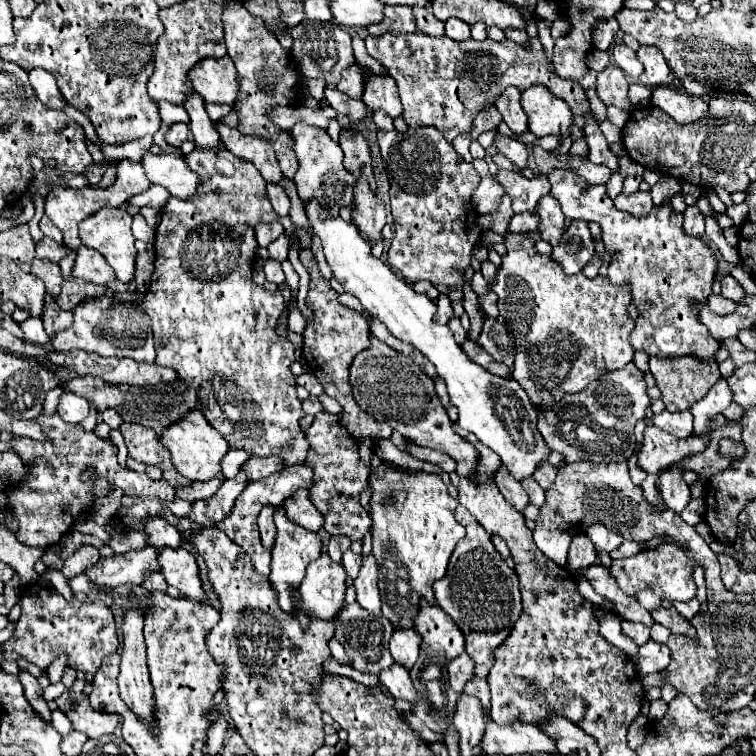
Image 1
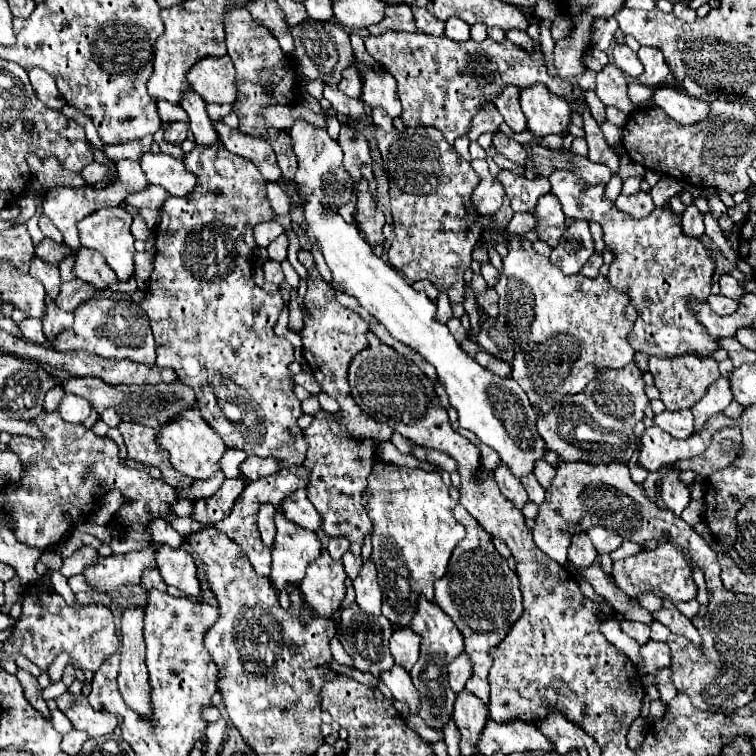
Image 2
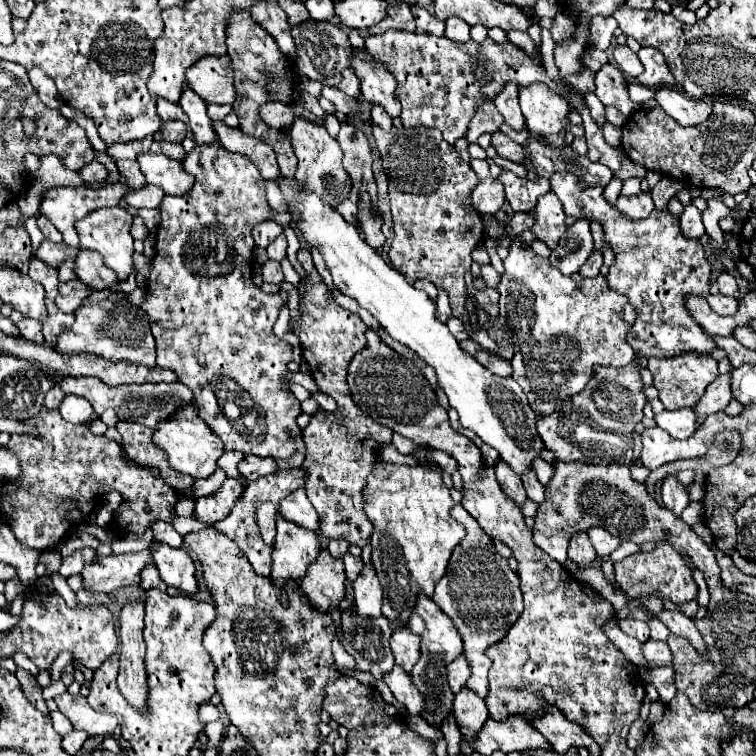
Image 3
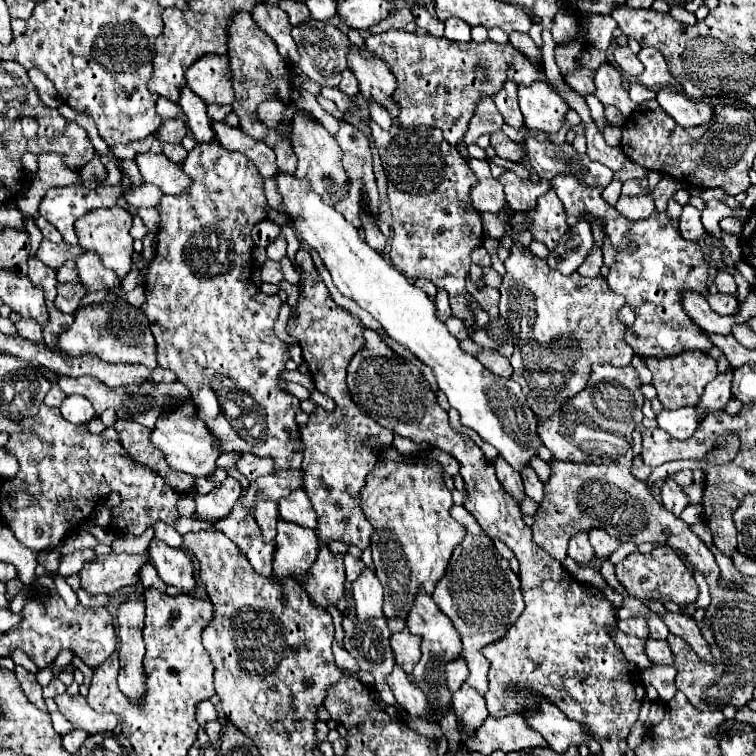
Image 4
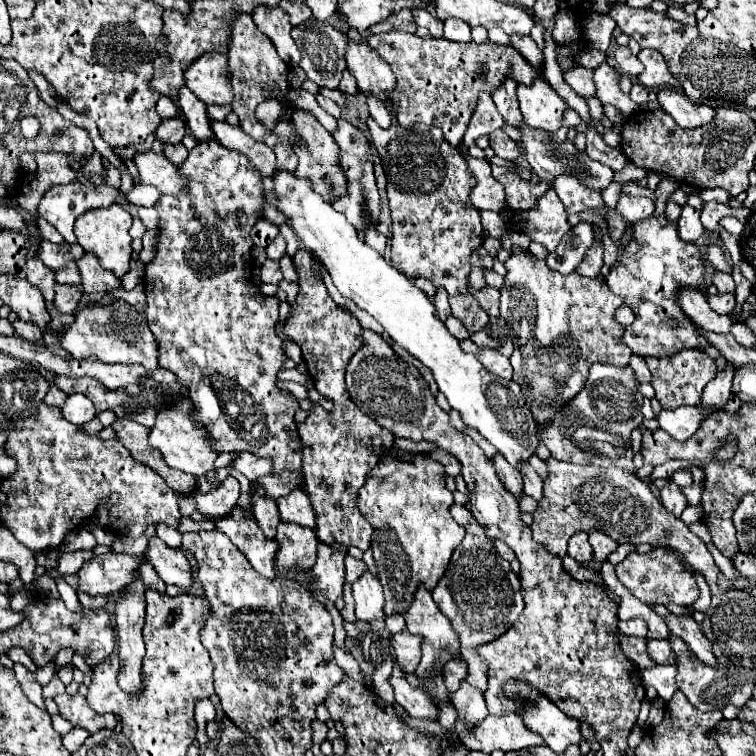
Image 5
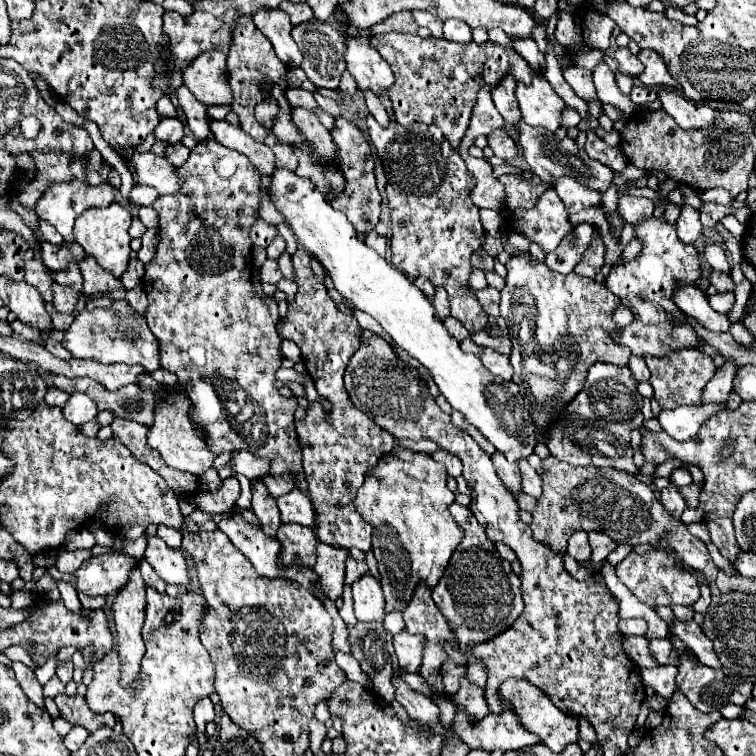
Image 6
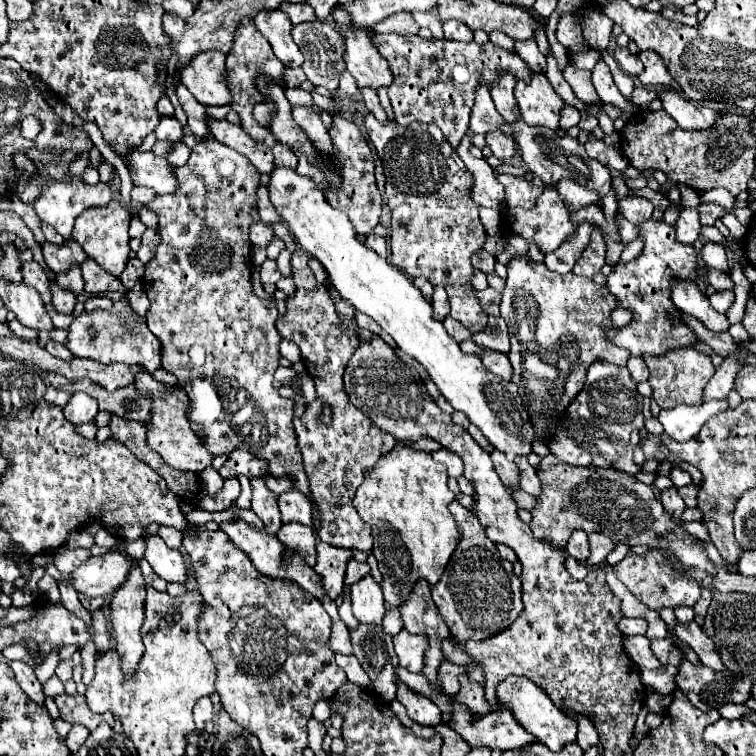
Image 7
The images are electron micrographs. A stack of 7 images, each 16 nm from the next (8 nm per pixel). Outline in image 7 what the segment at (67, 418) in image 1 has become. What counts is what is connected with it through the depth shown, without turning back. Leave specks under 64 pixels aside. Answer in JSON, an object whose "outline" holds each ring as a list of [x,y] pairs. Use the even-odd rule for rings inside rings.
{"outline":[[[76,392],[76,394],[72,394],[72,398],[68,400],[68,404],[64,406],[62,412],[68,418],[68,422],[84,424],[84,422],[94,420],[98,406],[96,406],[96,400],[88,398],[84,392]]]}

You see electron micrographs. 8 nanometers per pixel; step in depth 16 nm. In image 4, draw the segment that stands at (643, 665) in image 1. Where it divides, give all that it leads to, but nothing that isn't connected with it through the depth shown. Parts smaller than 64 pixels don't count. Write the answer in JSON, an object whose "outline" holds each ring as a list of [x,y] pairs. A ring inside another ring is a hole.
{"outline":[[[648,638],[644,644],[644,654],[650,660],[652,666],[662,666],[662,664],[672,664],[674,656],[666,640],[652,640]]]}

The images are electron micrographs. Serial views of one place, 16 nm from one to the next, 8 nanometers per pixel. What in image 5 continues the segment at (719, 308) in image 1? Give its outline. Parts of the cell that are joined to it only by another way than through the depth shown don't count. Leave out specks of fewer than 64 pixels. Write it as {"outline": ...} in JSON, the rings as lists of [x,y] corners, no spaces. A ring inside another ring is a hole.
{"outline":[[[714,294],[714,296],[706,296],[708,304],[712,310],[716,310],[718,314],[732,314],[734,306],[736,306],[736,298],[734,294]]]}

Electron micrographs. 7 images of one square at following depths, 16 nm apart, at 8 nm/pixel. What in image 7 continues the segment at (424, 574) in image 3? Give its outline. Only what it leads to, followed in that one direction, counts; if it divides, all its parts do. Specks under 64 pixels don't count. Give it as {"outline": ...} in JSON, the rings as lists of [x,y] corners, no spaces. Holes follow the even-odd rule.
{"outline":[[[398,444],[368,470],[364,484],[356,492],[354,506],[374,532],[372,552],[384,578],[382,590],[386,610],[400,608],[410,596],[416,580],[426,580],[434,586],[460,542],[458,524],[448,510],[454,492],[448,490],[446,480],[448,474],[444,464],[434,462],[426,452],[416,452]]]}

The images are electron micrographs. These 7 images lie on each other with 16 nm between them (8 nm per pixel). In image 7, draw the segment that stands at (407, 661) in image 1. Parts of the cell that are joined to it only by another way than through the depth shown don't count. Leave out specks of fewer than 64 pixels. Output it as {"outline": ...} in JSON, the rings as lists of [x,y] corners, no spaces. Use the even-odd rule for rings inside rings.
{"outline":[[[402,630],[394,636],[394,650],[398,656],[398,664],[410,672],[420,674],[424,666],[424,636],[410,634]]]}

